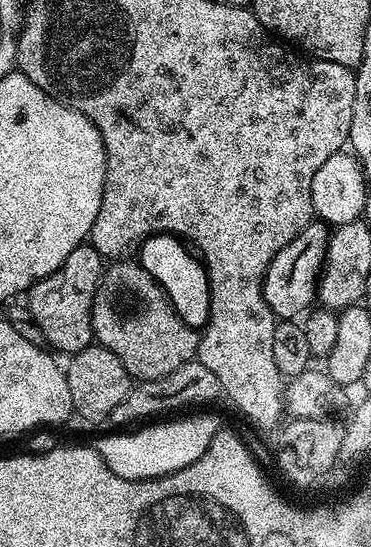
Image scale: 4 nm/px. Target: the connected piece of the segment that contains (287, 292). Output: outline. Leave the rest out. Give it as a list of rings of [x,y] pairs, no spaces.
[[[314,219],[307,227],[303,227],[303,231],[299,231],[299,235],[295,235],[295,239],[291,239],[291,243],[287,243],[287,247],[283,247],[283,251],[275,255],[275,259],[271,259],[261,290],[263,299],[267,307],[271,307],[274,317],[300,318],[314,304],[312,301],[318,298],[317,282],[321,280],[321,271],[325,268],[325,252],[330,232],[330,226],[324,221]]]

